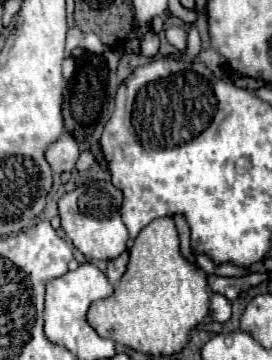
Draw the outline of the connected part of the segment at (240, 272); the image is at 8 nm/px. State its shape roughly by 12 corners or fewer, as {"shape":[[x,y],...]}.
{"shape":[[219,264],[215,268],[217,276],[245,276],[243,268],[235,264]]}

